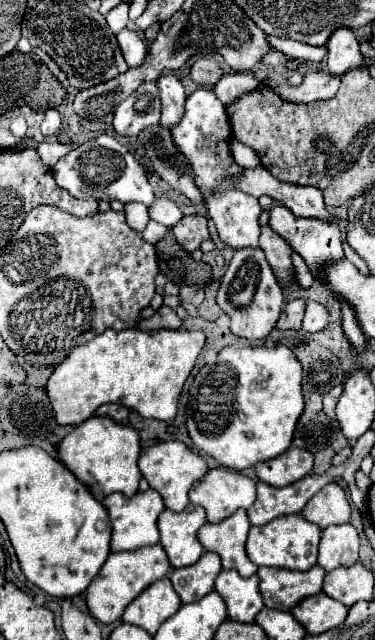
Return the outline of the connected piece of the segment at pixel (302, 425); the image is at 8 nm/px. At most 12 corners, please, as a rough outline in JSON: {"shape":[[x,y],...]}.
{"shape":[[312,393],[298,419],[292,445],[310,453],[330,447],[338,421]]}

